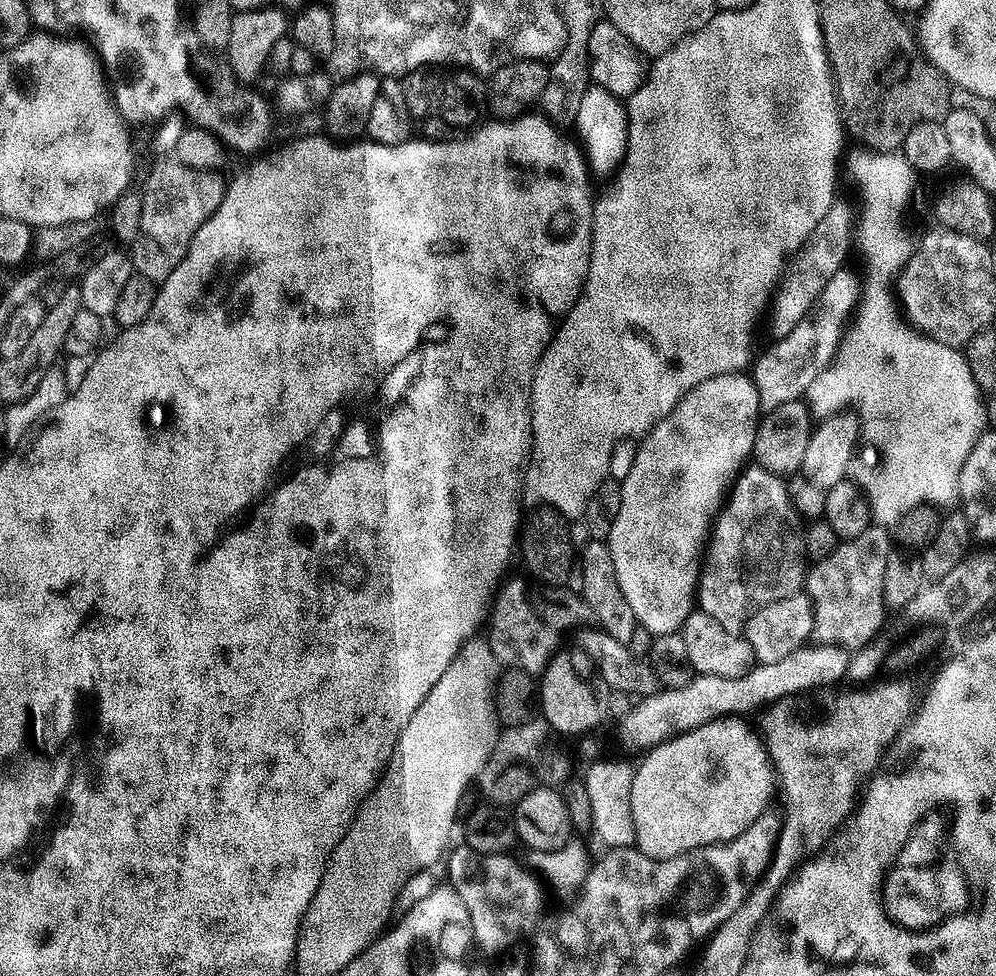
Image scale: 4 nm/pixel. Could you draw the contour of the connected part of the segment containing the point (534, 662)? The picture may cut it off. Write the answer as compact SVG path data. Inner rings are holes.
M523 575L511 576L501 583L496 589L496 595L492 597L492 606L486 621L486 639L494 658L501 665L540 674L558 650L558 633L546 626L546 622L542 622L542 618L536 613L530 592L528 596L529 581Z

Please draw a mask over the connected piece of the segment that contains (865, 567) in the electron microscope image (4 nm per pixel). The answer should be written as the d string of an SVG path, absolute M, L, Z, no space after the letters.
M873 526L862 530L858 538L843 541L834 554L811 565L806 591L816 606L812 634L819 643L837 644L850 650L859 650L873 643L872 639L884 624L886 605L883 583L886 579L886 560L892 551L894 540L889 529Z

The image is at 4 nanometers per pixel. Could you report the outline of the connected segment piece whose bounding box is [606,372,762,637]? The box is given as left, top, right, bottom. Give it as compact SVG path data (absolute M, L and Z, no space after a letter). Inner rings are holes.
M744 372L718 374L714 378L706 378L706 382L702 382L698 386L694 386L694 390L690 390L690 394L683 396L678 402L678 406L674 406L674 410L670 410L670 414L666 414L666 418L662 418L662 422L658 422L652 427L637 443L640 445L637 446L636 453L632 456L632 465L629 466L624 480L619 481L622 506L618 506L618 515L614 517L614 526L610 526L610 534L606 543L610 550L610 558L614 558L614 574L618 574L618 586L622 586L622 594L626 594L626 602L630 602L630 610L634 610L636 623L639 627L650 630L653 637L679 632L688 615L697 607L700 565L706 551L708 537L717 512L720 511L732 485L736 483L737 476L749 463L761 415L758 390L754 386L751 375Z

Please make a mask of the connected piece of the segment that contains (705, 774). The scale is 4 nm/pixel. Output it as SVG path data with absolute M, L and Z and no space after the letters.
M721 718L711 720L702 726L698 726L689 732L681 732L679 736L663 739L660 743L652 748L644 756L641 764L635 765L636 773L634 782L630 786L630 814L634 814L634 832L636 834L635 845L642 854L646 854L655 860L665 860L681 856L683 852L689 852L695 848L706 848L711 844L725 844L728 840L738 838L740 834L746 831L758 818L769 811L768 803L772 800L772 792L777 791L778 781L774 775L772 759L768 757L768 749L764 747L763 739L755 731L751 732L740 718Z

